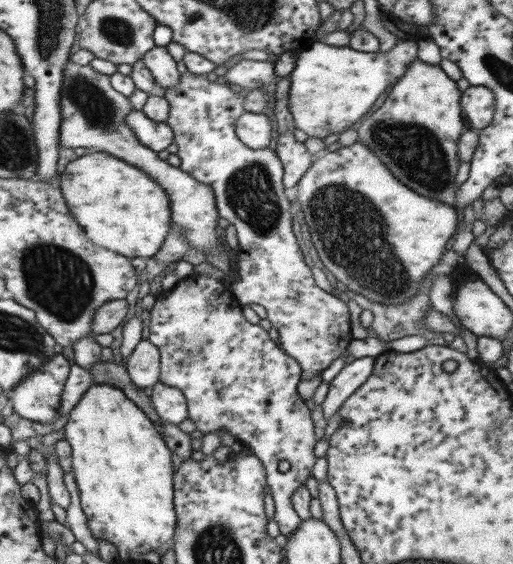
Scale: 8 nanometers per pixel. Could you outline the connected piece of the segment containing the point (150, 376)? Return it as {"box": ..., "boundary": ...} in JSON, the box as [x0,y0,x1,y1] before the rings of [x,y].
{"box":[124,339,160,388],"boundary":[[[141,339],[124,364],[132,382],[140,388],[153,387],[159,382],[160,352],[149,339]]]}

